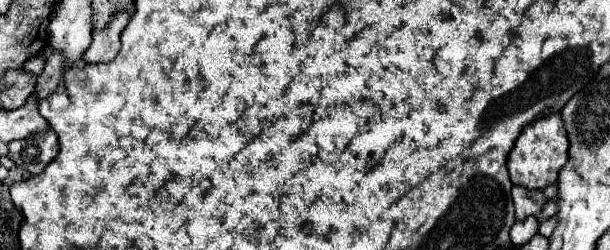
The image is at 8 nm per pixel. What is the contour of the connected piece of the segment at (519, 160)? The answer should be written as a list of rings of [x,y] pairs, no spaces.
[[[554,112],[544,118],[538,118],[536,122],[528,124],[522,130],[518,140],[514,142],[514,148],[508,154],[508,172],[512,184],[522,184],[528,188],[546,188],[558,180],[558,172],[566,162],[568,162],[568,134],[560,112]]]

